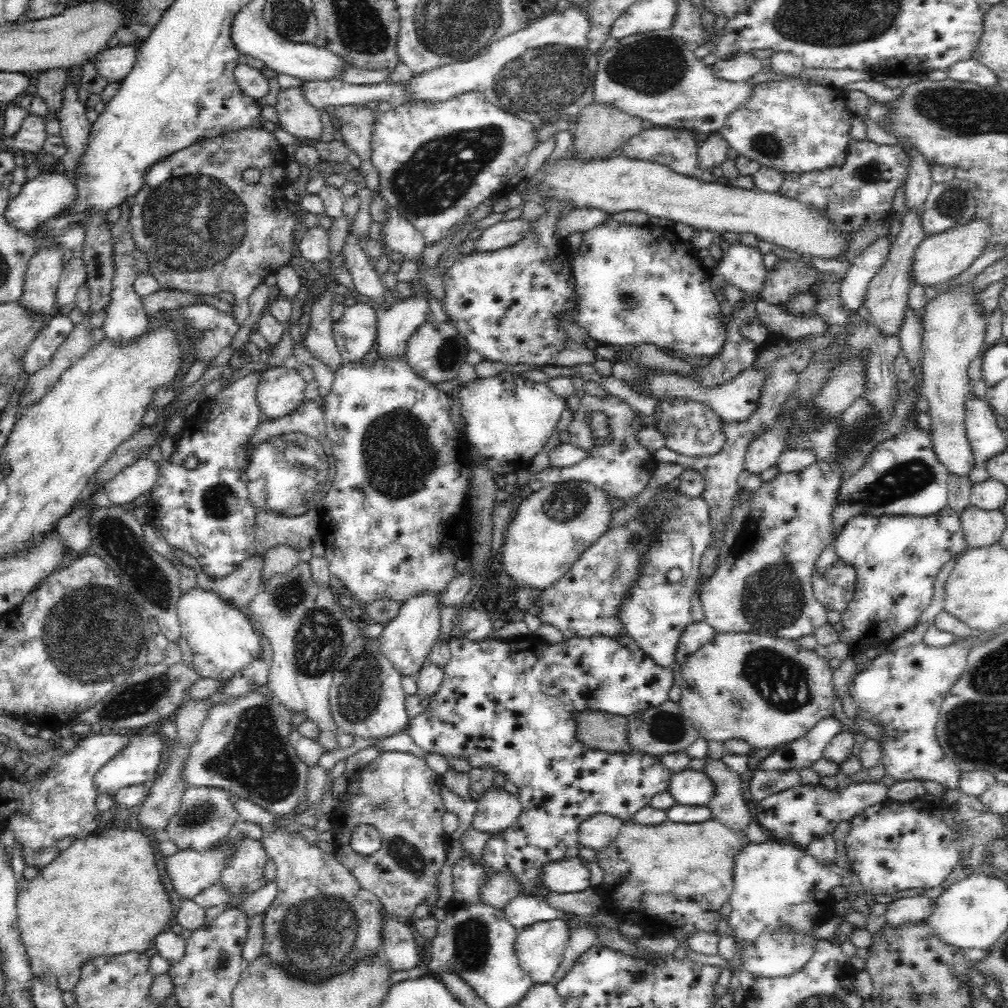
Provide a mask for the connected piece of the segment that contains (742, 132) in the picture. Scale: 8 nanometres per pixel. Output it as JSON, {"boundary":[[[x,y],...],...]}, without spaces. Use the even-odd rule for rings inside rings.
{"boundary":[[[785,77],[781,80],[766,81],[764,84],[758,83],[757,87],[754,87],[753,94],[750,96],[748,103],[742,104],[741,107],[734,111],[733,114],[729,115],[726,123],[718,130],[721,138],[726,140],[728,147],[735,150],[737,155],[744,156],[761,166],[773,167],[786,174],[794,173],[804,173],[811,171],[820,171],[821,169],[839,166],[843,164],[843,155],[845,154],[847,148],[849,147],[850,137],[850,110],[842,98],[838,98],[838,90],[832,87],[820,86],[818,84],[808,84],[803,80],[798,80],[796,77]]]}

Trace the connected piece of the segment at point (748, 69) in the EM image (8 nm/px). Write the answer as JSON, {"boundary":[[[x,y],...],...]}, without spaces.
{"boundary":[[[751,52],[732,56],[712,64],[711,69],[716,78],[730,82],[743,81],[758,74],[763,66],[760,59],[756,58]]]}

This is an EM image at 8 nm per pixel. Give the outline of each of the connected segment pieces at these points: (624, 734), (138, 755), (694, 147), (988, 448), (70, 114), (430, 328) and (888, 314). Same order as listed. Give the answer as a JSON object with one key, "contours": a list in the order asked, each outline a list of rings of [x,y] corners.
{"contours":[[[[585,710],[576,712],[573,719],[577,723],[576,740],[586,747],[605,753],[628,752],[633,749],[629,743],[629,725],[626,724],[624,716],[611,715],[599,710]]],[[[142,732],[142,734],[132,736],[132,742],[127,744],[123,752],[120,752],[116,757],[112,757],[94,775],[93,781],[97,794],[107,794],[109,798],[114,798],[116,791],[121,788],[134,786],[134,784],[144,784],[146,780],[156,779],[154,772],[162,764],[162,750],[164,750],[164,744],[158,738],[158,732]]],[[[648,126],[639,132],[637,136],[627,141],[623,146],[622,155],[632,160],[643,160],[662,164],[673,172],[683,176],[694,177],[702,173],[698,170],[698,142],[692,131],[688,129],[672,129],[671,127]]],[[[968,394],[965,402],[965,429],[974,464],[978,465],[984,465],[993,456],[1006,451],[1004,430],[999,428],[990,408],[986,401]]],[[[87,63],[74,64],[66,69],[62,106],[57,113],[62,141],[68,149],[66,155],[59,159],[65,173],[72,173],[77,168],[85,152],[93,125],[86,117],[87,109],[84,109],[83,102],[78,100],[78,91],[83,84],[82,78],[86,76],[87,69]]],[[[448,321],[422,323],[408,339],[404,357],[408,361],[409,367],[418,376],[434,385],[437,382],[452,380],[458,376],[460,366],[464,364],[469,349],[456,327],[452,327]]],[[[907,212],[901,225],[901,229],[896,235],[896,239],[886,254],[886,262],[882,268],[870,280],[864,293],[863,304],[868,308],[872,322],[879,328],[881,334],[898,334],[900,324],[904,322],[904,306],[909,302],[909,286],[911,280],[911,258],[917,249],[917,246],[924,240],[922,233],[921,220]]]]}

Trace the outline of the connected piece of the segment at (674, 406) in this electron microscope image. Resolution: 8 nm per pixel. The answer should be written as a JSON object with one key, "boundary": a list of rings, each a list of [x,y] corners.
{"boundary":[[[644,395],[644,397],[652,397],[658,401],[652,416],[656,419],[654,427],[665,437],[666,448],[687,457],[709,457],[718,454],[724,448],[727,436],[723,426],[726,425],[726,421],[715,415],[704,403],[674,399],[667,395]]]}

